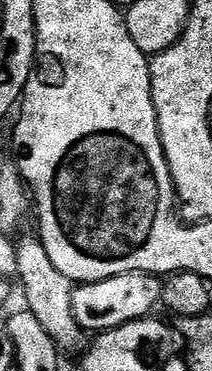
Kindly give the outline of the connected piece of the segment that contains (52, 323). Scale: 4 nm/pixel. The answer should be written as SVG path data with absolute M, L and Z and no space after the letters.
M38 235L18 237L17 270L18 283L23 283L23 296L27 299L26 311L31 312L33 318L37 318L37 322L41 322L41 327L48 332L49 338L53 338L55 345L61 350L75 348L79 343L82 345L85 333L77 318L73 318L73 294L76 285L69 278L65 278L65 274L61 274L57 266L53 266Z

